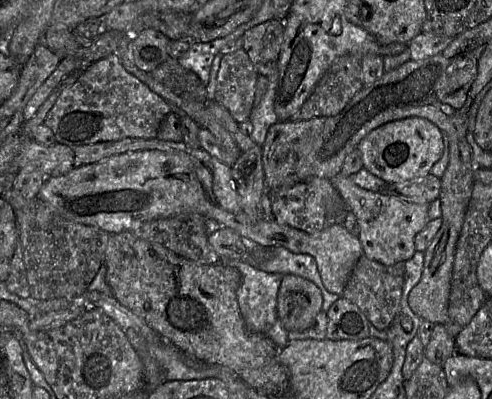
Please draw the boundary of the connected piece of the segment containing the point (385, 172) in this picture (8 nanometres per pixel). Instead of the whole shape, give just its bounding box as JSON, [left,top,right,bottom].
[358,117,443,183]

